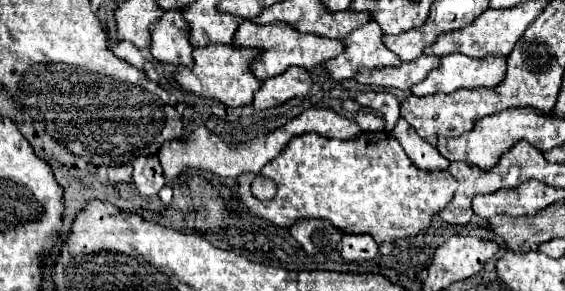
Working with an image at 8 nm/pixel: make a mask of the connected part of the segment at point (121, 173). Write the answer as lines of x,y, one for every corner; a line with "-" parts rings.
132,164
108,167
108,178
112,183
123,183
131,180
133,172

